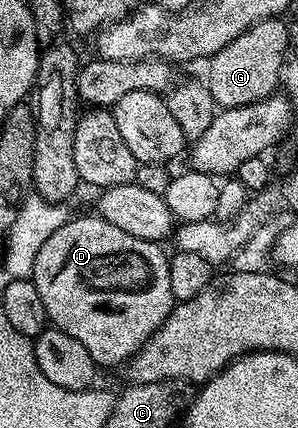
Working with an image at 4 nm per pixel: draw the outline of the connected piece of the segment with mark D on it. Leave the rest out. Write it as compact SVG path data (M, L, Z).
M99 216L69 217L62 228L42 244L42 252L38 252L32 269L31 280L42 295L49 323L79 340L97 367L127 363L144 348L177 303L174 292L170 290L169 255L164 254L164 248L155 242L138 240L138 236L130 236L130 232L114 228L114 224Z

